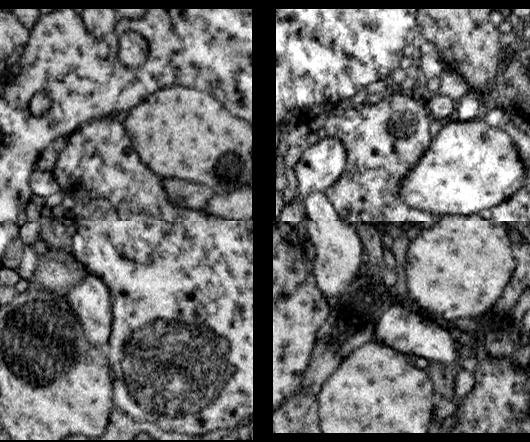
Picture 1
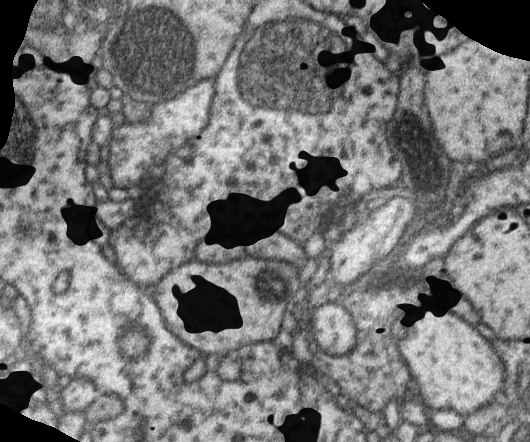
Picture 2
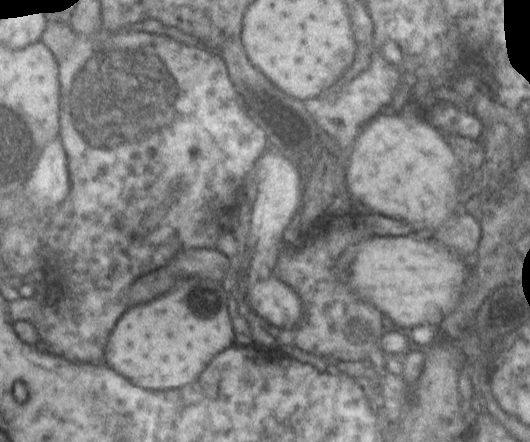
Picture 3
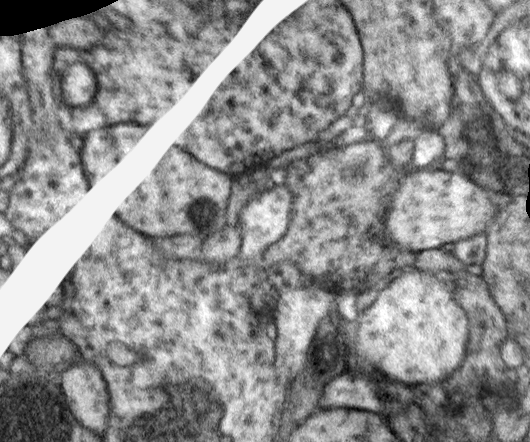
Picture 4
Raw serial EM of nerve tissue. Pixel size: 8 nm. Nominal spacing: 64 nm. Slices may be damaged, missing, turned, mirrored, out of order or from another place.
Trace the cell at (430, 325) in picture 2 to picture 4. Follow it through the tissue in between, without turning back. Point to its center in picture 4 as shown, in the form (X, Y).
(434, 209)

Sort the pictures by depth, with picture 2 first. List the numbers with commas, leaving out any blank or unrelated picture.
2, 3, 1, 4

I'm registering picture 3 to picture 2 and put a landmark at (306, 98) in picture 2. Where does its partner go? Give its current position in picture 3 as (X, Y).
(148, 115)

